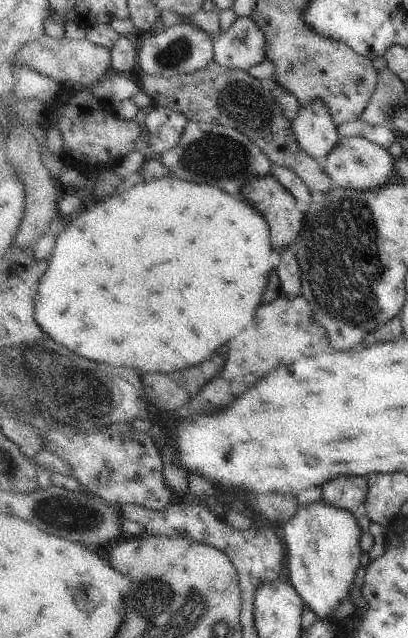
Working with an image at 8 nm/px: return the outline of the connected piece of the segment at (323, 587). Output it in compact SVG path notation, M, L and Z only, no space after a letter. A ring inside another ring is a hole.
M321 500L303 505L299 515L284 527L290 579L319 620L331 622L337 609L356 592L353 583L365 561L361 547L364 531L357 521L359 515Z

